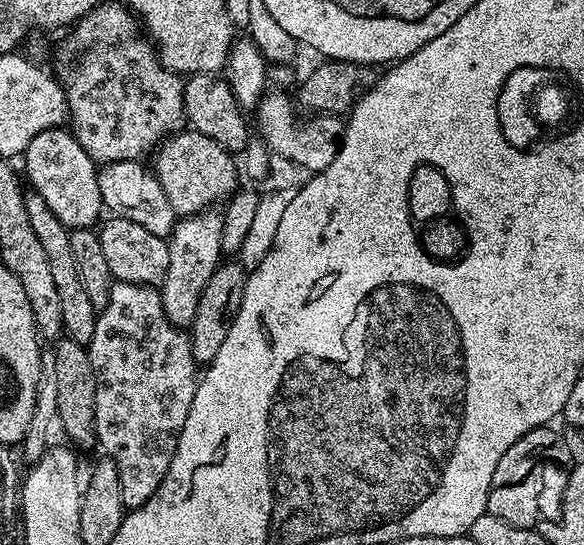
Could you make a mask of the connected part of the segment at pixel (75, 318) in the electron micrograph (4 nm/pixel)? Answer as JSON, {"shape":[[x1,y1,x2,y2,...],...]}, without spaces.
{"shape":[[29,191,25,194,25,206,27,207,27,219,31,222,31,228,39,243,43,243,43,251,47,254,47,264,51,267,51,275,55,278,55,288,59,291,59,303,63,306,63,319,61,328,64,336,73,341,88,343,91,335,95,335,95,323,98,310,91,307,91,298,83,287,83,279,79,279,79,267,75,267,75,255,71,251,71,230,59,219,55,219,55,211,47,207,43,195]]}

